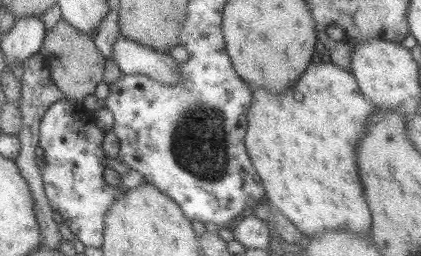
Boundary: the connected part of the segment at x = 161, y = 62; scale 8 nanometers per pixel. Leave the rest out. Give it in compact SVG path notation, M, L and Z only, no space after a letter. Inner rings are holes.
M121 33L112 45L112 56L121 73L147 78L164 85L179 81L179 64L167 53L162 53L147 45L141 45Z

